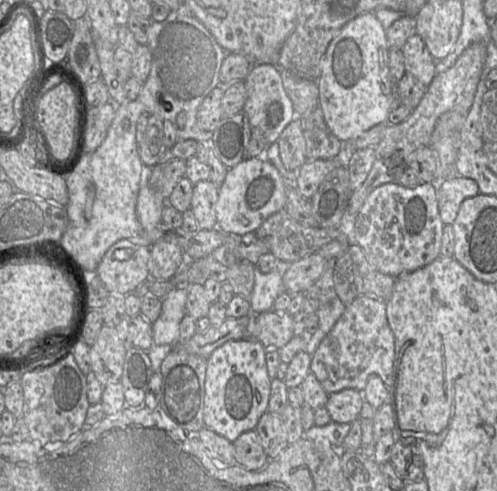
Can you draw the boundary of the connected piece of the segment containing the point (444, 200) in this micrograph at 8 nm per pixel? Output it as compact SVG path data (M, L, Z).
M449 176L437 183L436 197L442 222L452 225L461 203L478 194L478 184L471 178Z

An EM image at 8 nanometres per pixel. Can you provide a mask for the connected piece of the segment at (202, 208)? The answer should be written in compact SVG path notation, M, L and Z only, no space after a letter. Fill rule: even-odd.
M210 179L199 181L193 185L190 209L192 210L199 229L212 230L217 228L215 206L218 188Z

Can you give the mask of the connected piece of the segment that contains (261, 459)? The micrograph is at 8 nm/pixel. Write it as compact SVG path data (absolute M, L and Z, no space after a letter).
M255 430L243 432L232 443L234 446L235 465L247 470L259 470L269 460Z

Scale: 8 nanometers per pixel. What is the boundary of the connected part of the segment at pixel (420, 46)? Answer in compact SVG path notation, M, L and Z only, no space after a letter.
M417 34L412 35L401 48L401 52L406 72L412 74L427 88L436 75L436 60L429 53L423 40Z

